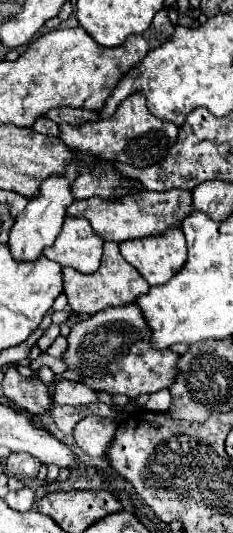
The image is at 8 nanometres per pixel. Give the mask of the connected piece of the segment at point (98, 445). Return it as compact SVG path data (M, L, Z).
M87 416L77 422L73 436L77 446L85 454L97 458L97 456L105 456L105 450L109 448L115 430L117 430L117 424L111 418Z

